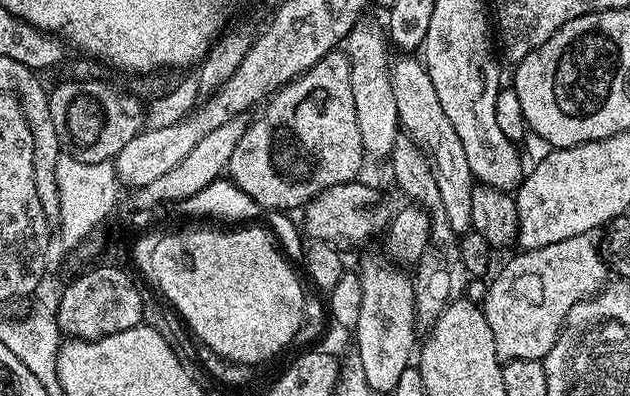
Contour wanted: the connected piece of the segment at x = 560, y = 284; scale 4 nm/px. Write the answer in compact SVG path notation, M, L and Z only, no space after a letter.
M577 235L556 241L556 245L522 251L489 280L486 300L481 300L480 306L488 325L492 325L492 341L496 341L499 359L545 359L556 345L572 305L606 286L608 263L599 244L597 247L592 240L590 235Z

